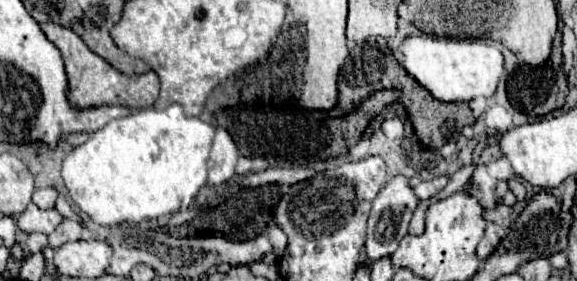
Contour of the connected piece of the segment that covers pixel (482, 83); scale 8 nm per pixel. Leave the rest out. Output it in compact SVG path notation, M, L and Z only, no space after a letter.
M423 34L407 38L399 50L405 56L401 62L403 68L441 102L469 102L473 98L487 100L495 94L497 82L503 74L503 54L487 42L481 44L481 40L455 40Z

